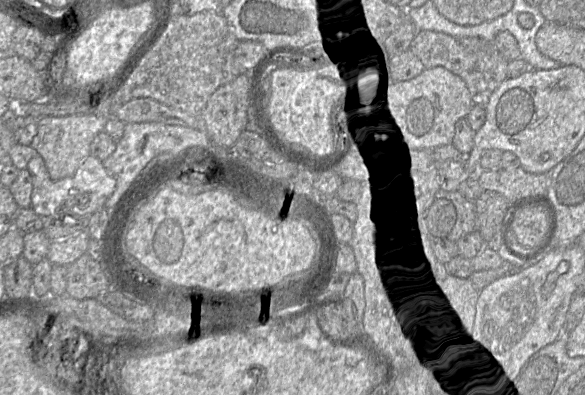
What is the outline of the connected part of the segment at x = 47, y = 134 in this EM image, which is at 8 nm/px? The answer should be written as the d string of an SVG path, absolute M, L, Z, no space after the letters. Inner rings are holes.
M76 114L48 116L40 119L32 129L17 129L16 142L31 145L42 156L52 180L72 176L84 159L90 155L95 136L104 130L109 114Z

